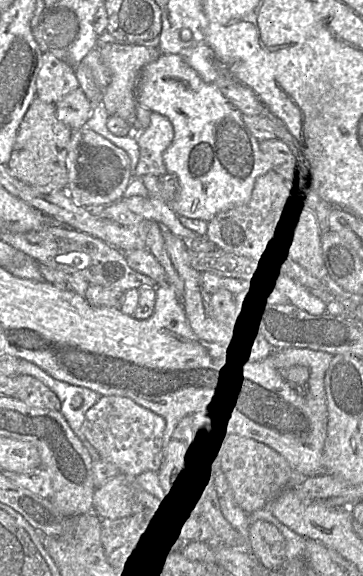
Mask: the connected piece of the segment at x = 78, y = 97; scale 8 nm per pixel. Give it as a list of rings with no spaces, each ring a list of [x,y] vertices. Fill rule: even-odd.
[[[80,87],[56,103],[57,117],[73,131],[85,126],[91,117],[92,108],[93,103]]]

